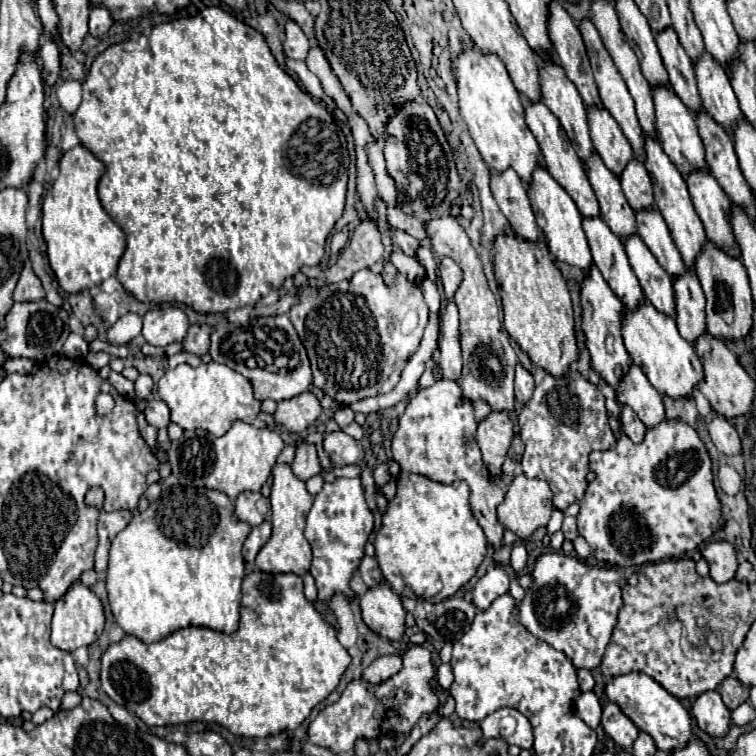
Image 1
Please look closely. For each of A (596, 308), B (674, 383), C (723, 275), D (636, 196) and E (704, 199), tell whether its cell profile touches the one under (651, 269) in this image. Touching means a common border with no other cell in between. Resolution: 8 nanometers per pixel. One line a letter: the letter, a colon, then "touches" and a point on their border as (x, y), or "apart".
A: apart
B: touches (659, 308)
C: apart
D: apart
E: apart

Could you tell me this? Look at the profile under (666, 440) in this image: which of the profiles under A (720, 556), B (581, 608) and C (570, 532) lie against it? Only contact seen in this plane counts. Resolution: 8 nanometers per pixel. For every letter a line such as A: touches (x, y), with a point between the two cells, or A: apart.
A: touches (704, 543)
B: touches (613, 565)
C: touches (576, 526)

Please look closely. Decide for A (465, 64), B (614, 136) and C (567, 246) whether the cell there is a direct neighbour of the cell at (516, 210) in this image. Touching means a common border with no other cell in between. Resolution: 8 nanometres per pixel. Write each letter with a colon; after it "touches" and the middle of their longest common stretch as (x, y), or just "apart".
A: touches (514, 170)
B: apart
C: touches (532, 210)

